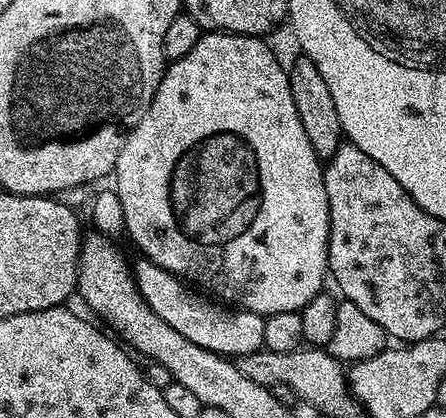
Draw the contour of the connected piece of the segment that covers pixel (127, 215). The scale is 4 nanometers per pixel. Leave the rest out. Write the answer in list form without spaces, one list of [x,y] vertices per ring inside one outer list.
[[[203,33],[200,41],[196,41],[184,57],[173,60],[163,71],[148,113],[144,113],[140,125],[133,127],[127,135],[112,172],[112,187],[120,197],[120,209],[124,209],[125,234],[130,235],[145,258],[187,284],[209,293],[215,300],[237,305],[243,311],[263,317],[289,311],[301,312],[302,307],[323,290],[322,282],[328,279],[326,258],[330,244],[330,206],[322,176],[324,163],[312,149],[304,133],[304,121],[300,121],[300,113],[296,113],[287,68],[284,63],[282,67],[266,42],[265,38],[256,35]]]

